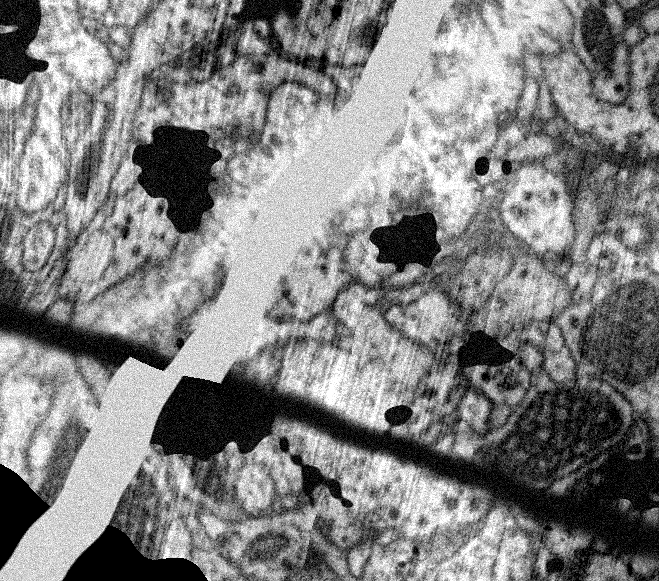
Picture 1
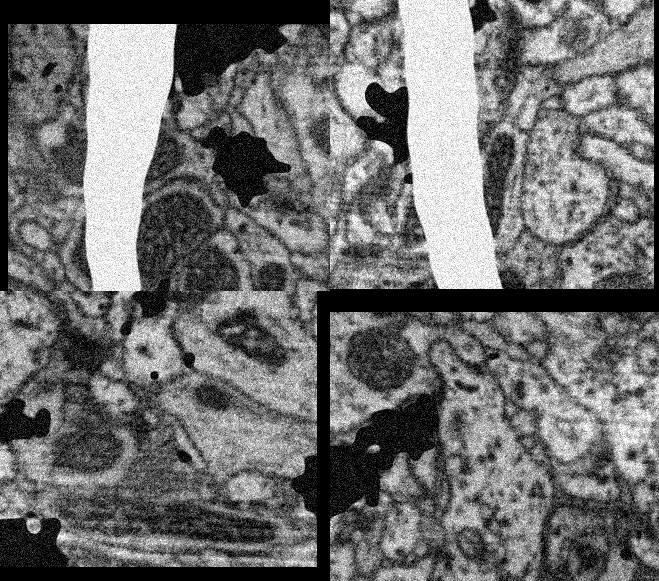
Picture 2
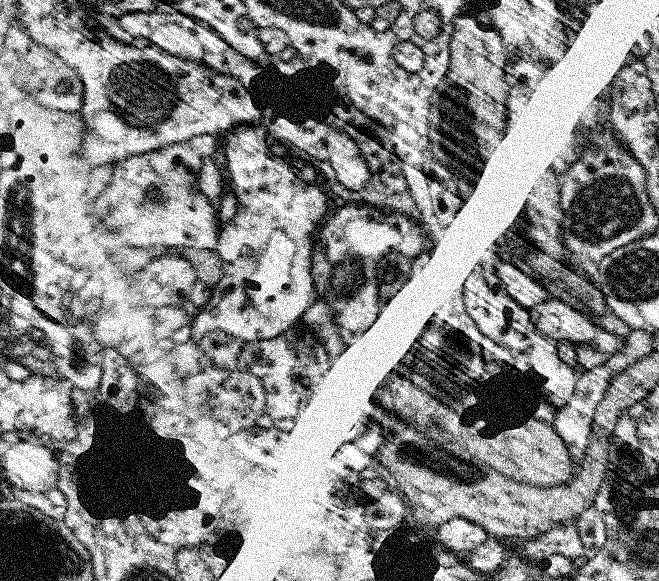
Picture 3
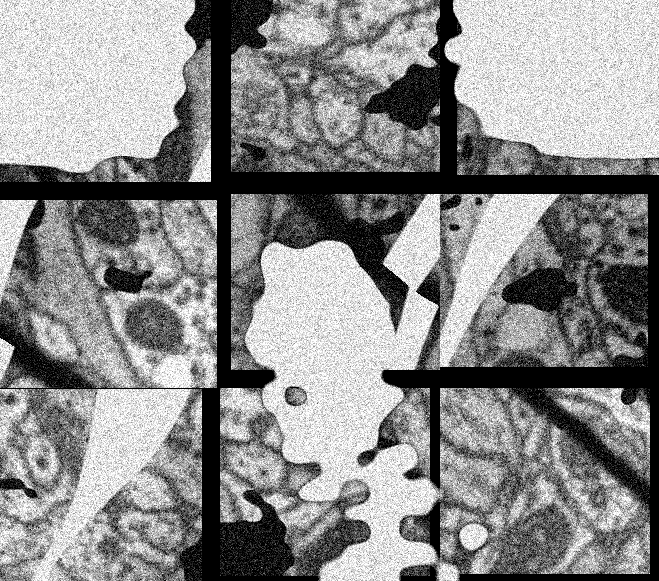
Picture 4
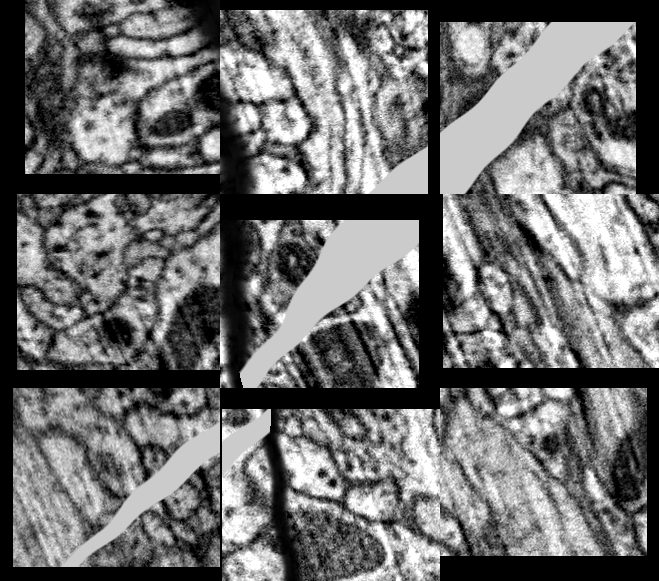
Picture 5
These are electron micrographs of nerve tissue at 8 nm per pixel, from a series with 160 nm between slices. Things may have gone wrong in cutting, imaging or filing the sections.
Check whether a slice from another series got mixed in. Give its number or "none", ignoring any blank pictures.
none

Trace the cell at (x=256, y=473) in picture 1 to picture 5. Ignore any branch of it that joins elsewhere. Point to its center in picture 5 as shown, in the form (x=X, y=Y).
(x=380, y=501)

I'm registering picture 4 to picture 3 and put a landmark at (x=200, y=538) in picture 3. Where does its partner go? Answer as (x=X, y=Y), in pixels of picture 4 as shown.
(x=313, y=54)

